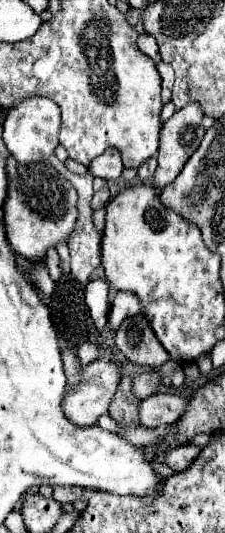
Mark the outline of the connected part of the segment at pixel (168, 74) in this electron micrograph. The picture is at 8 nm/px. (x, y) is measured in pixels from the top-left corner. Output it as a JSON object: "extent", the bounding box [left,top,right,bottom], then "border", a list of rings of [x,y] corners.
{"extent":[156,62,174,102],"border":[[[158,62],[156,68],[158,68],[160,76],[162,76],[162,100],[168,102],[170,100],[170,92],[172,92],[172,84],[174,84],[174,70],[166,62]]]}

